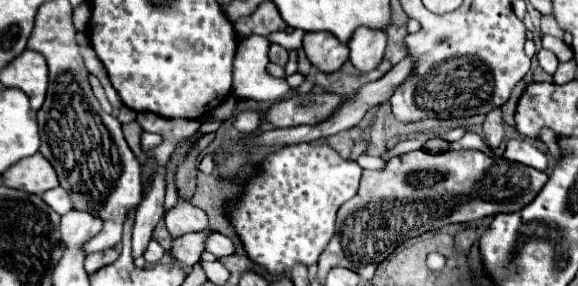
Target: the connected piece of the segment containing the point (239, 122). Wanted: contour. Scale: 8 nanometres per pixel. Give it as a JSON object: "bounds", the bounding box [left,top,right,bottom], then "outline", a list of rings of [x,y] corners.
{"bounds":[235,111,261,133],"outline":[[[245,111],[245,113],[237,113],[235,117],[235,127],[241,131],[241,133],[253,133],[261,123],[261,117],[253,111]]]}

